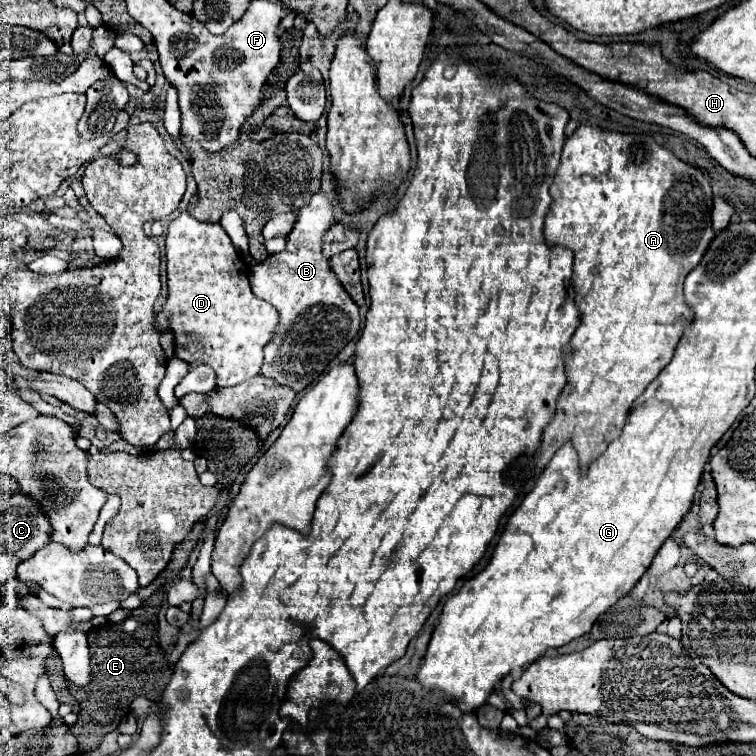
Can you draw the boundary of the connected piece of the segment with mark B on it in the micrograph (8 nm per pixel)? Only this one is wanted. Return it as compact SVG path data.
M318 191L316 197L312 197L312 201L304 209L300 209L298 221L286 239L286 249L276 255L270 255L262 263L252 265L248 273L252 293L274 305L280 315L278 327L268 345L264 347L264 363L260 373L268 379L274 379L280 385L294 389L296 393L304 391L310 383L314 383L328 369L330 361L342 351L342 347L346 347L346 343L356 339L360 331L358 305L348 297L348 293L344 293L344 287L336 281L336 275L332 273L328 259L320 251L324 231L332 223L334 223L334 203L328 199L324 191Z

